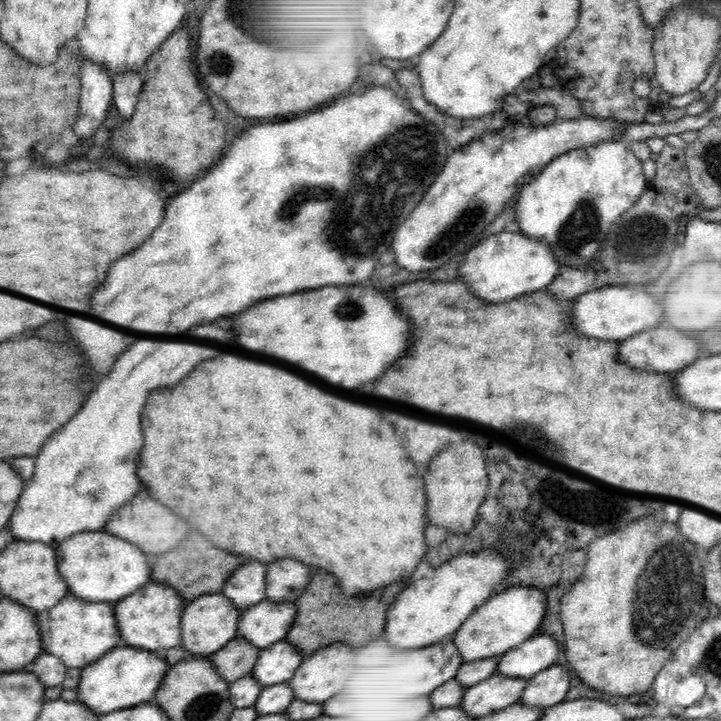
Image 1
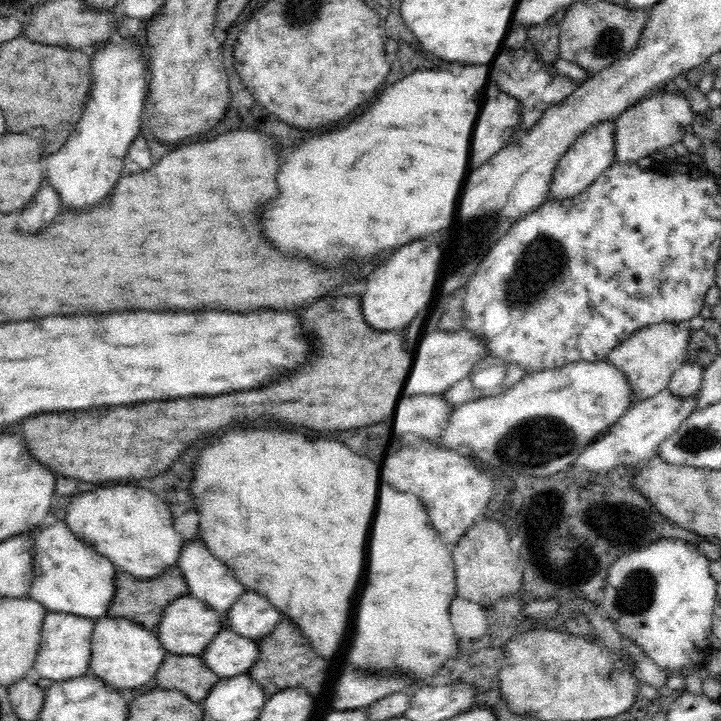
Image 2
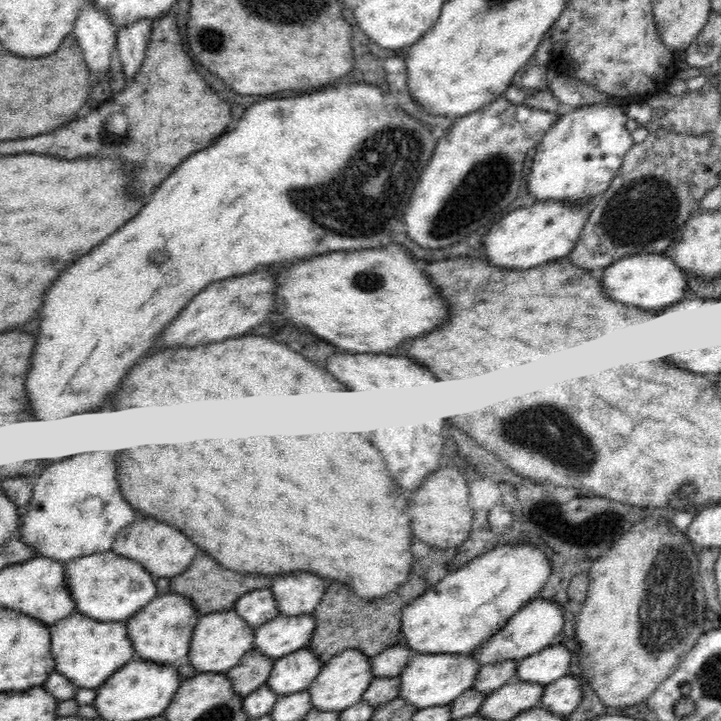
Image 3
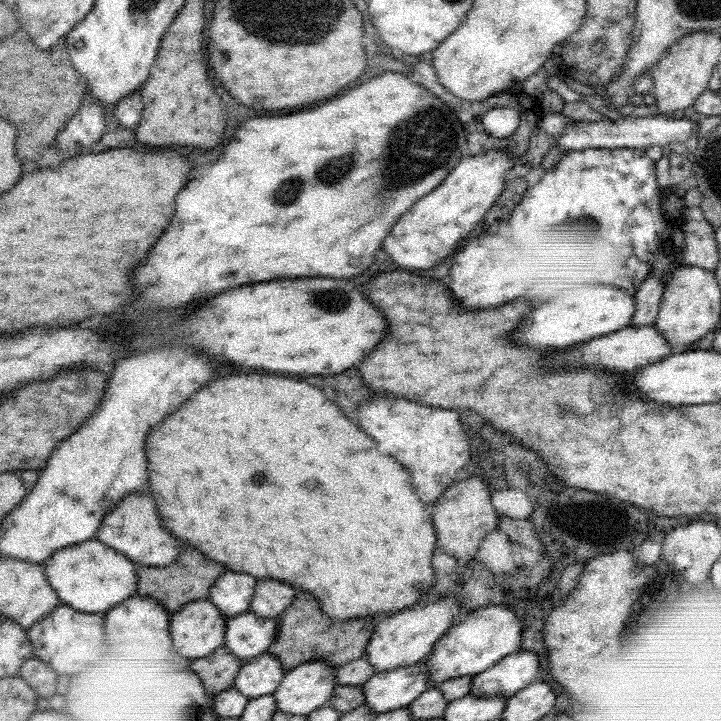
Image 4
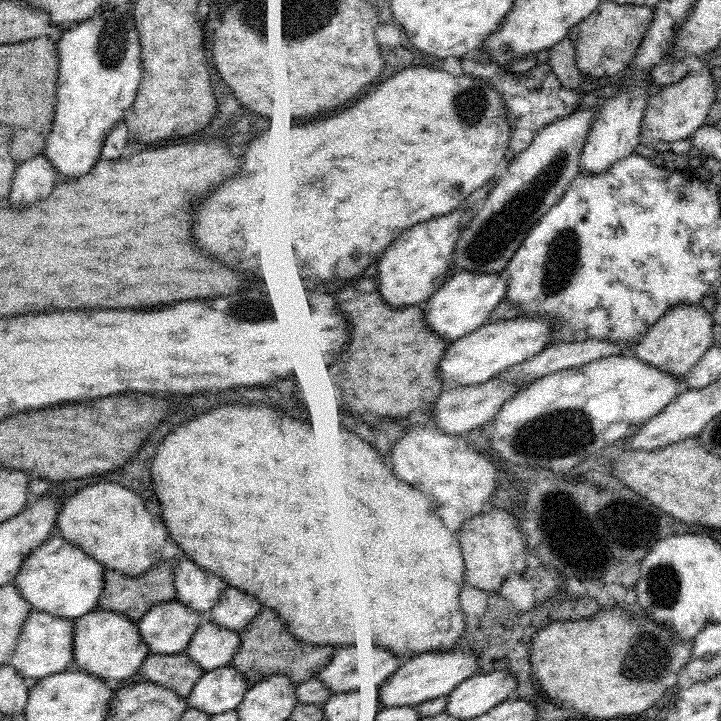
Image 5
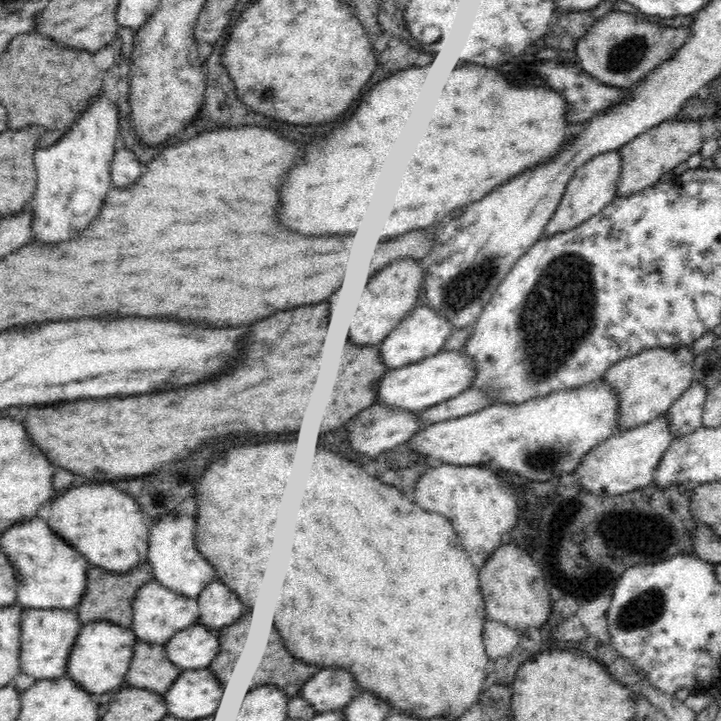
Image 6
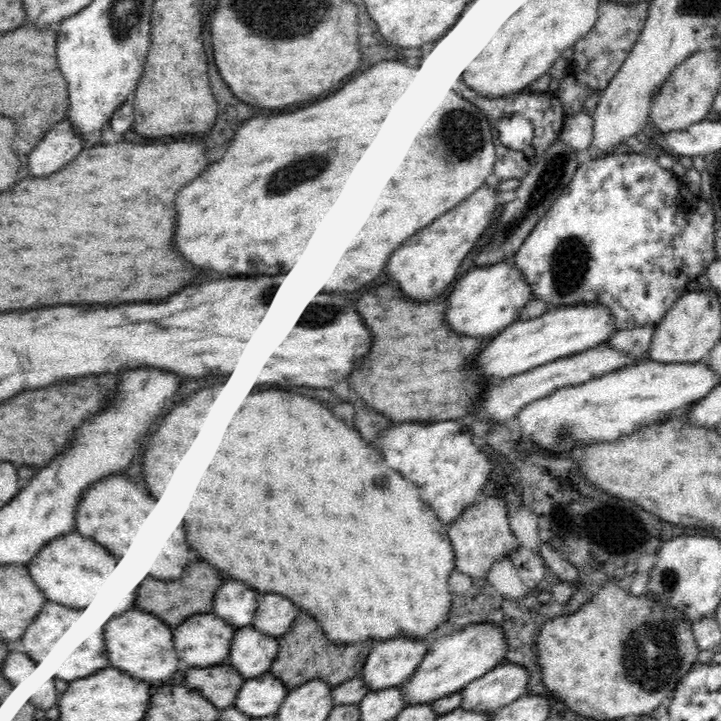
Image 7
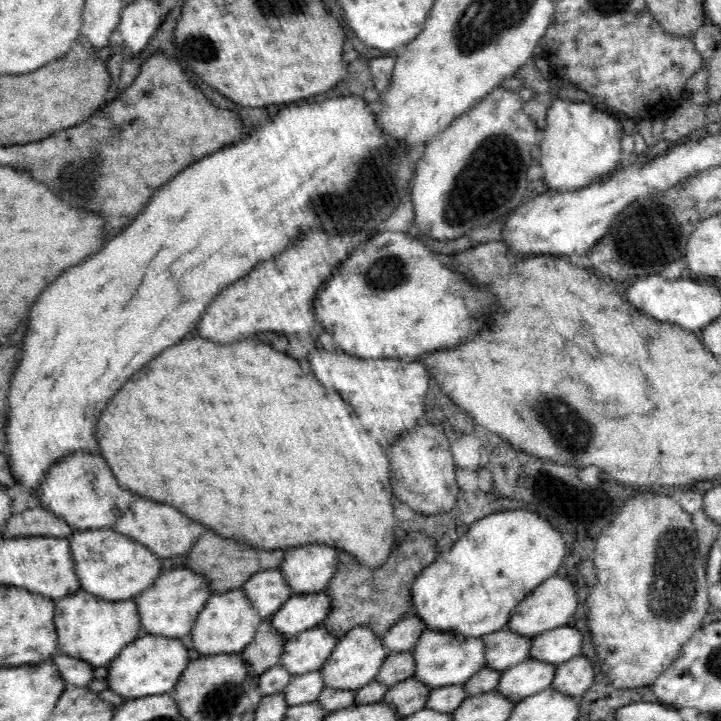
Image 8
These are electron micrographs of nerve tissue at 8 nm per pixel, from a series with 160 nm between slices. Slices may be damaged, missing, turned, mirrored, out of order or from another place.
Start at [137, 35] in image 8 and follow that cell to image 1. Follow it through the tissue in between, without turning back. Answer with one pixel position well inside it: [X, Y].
[127, 88]

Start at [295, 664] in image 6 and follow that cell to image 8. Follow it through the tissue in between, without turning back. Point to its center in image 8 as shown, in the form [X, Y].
[377, 598]

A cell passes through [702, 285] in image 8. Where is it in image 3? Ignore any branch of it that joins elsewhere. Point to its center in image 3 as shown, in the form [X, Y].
[650, 281]

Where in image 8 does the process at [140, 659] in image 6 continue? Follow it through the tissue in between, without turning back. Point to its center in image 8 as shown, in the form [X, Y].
[263, 653]

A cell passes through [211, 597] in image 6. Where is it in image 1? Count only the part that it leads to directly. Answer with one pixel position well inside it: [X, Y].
[285, 581]

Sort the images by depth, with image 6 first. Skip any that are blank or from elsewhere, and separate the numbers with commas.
6, 2, 5, 7, 4, 1, 3, 8

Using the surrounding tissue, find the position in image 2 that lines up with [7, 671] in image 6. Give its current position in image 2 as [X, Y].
[20, 675]

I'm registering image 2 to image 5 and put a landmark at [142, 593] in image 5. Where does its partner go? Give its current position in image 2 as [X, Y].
[166, 595]

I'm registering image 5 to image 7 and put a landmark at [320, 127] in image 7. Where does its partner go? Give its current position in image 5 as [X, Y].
[338, 133]

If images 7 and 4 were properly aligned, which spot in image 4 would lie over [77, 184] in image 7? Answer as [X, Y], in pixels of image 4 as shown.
[85, 190]

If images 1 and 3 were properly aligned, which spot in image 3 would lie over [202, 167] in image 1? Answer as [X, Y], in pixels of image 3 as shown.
[203, 143]

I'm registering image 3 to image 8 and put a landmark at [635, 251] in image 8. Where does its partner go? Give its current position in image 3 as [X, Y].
[631, 230]

